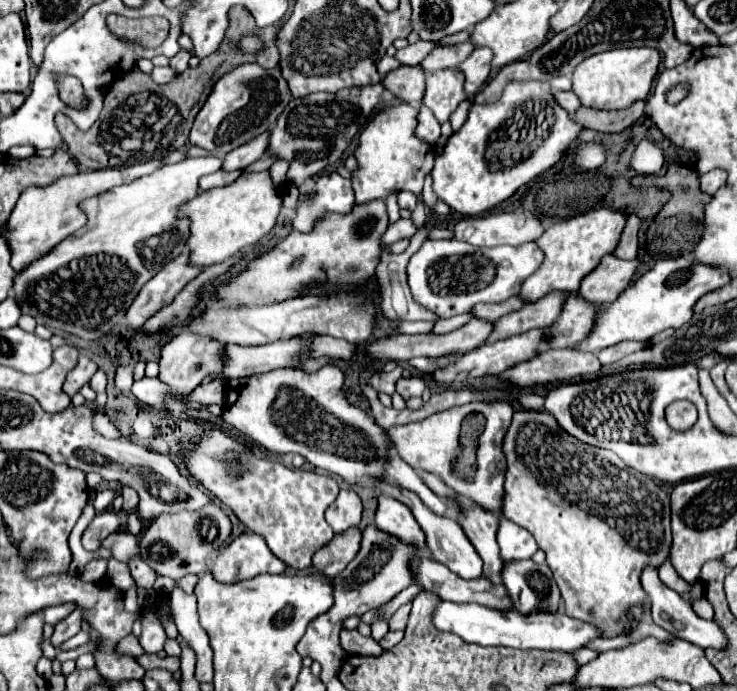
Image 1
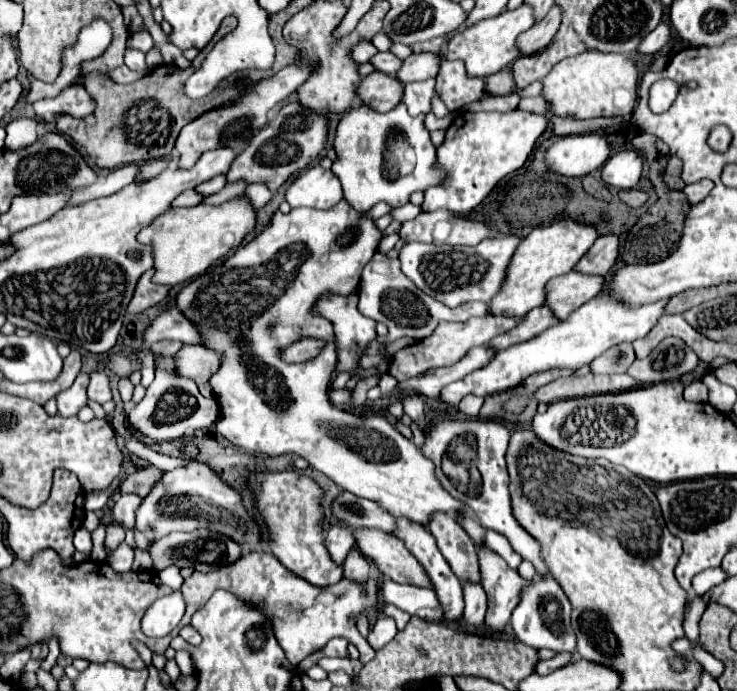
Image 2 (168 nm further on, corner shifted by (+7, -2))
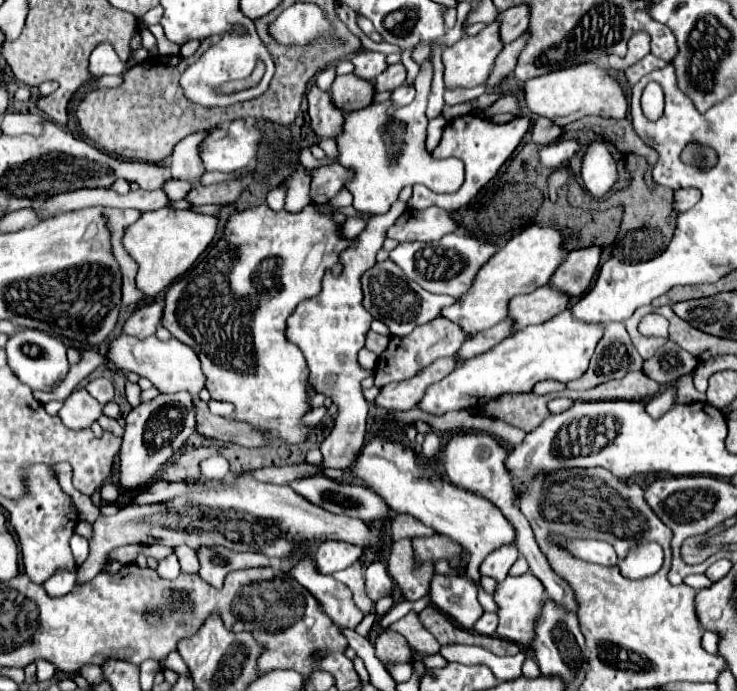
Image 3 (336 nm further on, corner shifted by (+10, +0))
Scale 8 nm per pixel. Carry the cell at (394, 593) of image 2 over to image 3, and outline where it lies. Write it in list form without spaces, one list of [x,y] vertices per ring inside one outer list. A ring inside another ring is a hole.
[[[374,561],[366,567],[366,593],[372,601],[390,597],[394,593],[392,577],[388,575],[386,565],[382,561]]]

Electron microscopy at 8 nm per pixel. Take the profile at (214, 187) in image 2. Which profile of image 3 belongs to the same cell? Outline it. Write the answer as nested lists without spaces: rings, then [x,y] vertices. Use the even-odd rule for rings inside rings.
[[[168,181],[164,185],[164,191],[170,199],[178,201],[178,199],[186,199],[186,195],[192,191],[192,183],[186,183],[186,181]]]

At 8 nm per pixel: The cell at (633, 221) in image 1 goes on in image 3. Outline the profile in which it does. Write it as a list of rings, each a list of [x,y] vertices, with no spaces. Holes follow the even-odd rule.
[[[586,247],[570,251],[566,261],[558,267],[554,277],[550,279],[550,285],[556,289],[562,289],[564,293],[570,293],[572,297],[580,297],[592,283],[598,263],[600,263],[602,249],[600,247]]]

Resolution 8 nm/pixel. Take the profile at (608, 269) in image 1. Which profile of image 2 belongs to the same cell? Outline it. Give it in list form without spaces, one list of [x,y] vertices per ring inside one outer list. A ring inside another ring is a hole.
[[[569,271],[557,279],[549,281],[549,291],[545,291],[545,307],[553,311],[553,317],[565,319],[569,313],[589,299],[597,297],[603,287],[603,277],[581,275],[577,271]]]

